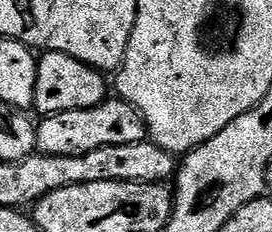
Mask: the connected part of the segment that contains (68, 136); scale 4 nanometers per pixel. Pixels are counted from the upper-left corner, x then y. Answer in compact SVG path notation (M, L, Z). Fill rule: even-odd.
M106 99L94 109L50 113L40 120L37 125L36 152L47 155L87 155L87 151L96 151L99 147L139 143L147 137L143 115L120 99Z

